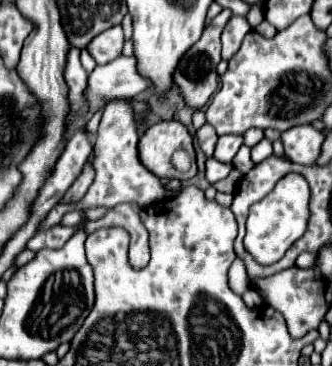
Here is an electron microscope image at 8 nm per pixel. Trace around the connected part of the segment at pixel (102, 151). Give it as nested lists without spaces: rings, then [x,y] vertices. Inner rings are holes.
[[[117,99],[113,103],[107,103],[101,115],[97,139],[93,145],[93,167],[97,171],[95,181],[91,183],[89,191],[77,201],[77,203],[59,203],[49,211],[45,221],[41,223],[41,229],[49,229],[61,221],[61,217],[69,211],[85,211],[85,209],[95,209],[95,207],[115,207],[119,203],[137,203],[139,207],[149,207],[153,203],[159,203],[165,199],[167,189],[163,187],[161,179],[153,175],[147,167],[143,167],[139,159],[139,135],[135,127],[135,111],[131,107],[129,99]]]

